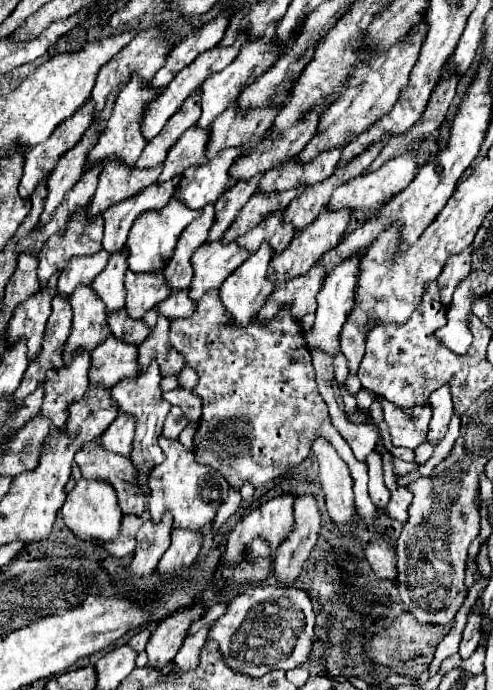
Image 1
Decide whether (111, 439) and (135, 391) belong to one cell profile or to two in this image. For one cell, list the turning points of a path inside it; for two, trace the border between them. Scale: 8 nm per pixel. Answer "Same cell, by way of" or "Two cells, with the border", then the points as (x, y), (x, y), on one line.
Two cells, with the border (119, 414), (131, 416), (133, 418), (133, 421), (135, 422), (135, 436), (132, 442), (132, 451), (128, 456)

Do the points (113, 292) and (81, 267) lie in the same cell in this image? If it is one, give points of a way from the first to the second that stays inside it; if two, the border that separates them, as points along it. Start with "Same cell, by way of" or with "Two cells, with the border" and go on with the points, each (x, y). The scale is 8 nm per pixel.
Two cells, with the border (91, 286), (92, 282), (101, 273), (103, 273), (104, 268), (108, 265), (109, 257), (111, 255)

